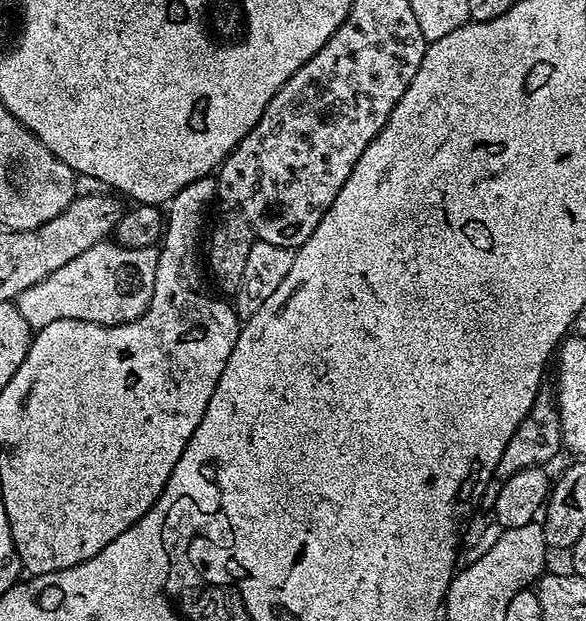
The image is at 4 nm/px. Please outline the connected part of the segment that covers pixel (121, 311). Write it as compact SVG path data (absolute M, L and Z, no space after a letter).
M114 241L98 243L93 245L93 249L85 249L85 253L81 253L81 257L73 257L73 261L69 261L69 265L61 265L61 269L57 269L57 273L49 273L49 277L45 277L45 281L22 291L17 300L19 312L33 329L53 325L53 321L65 321L66 319L89 321L106 327L132 323L133 320L145 313L145 309L153 297L158 260L159 253L155 247L129 249L120 247Z

